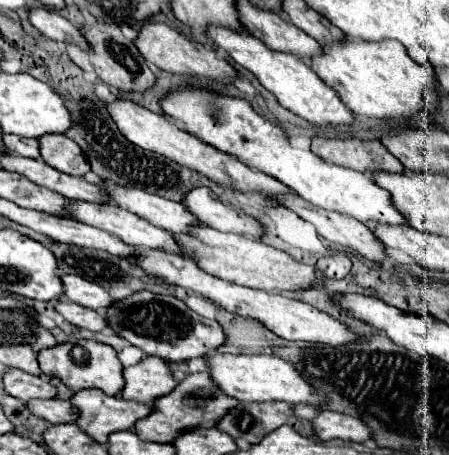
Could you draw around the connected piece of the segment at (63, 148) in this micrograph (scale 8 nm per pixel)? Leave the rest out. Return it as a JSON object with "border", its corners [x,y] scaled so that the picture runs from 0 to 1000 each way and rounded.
{"border":[[[107,292],[94,297],[85,314],[89,314],[89,341],[111,367],[129,376],[147,376],[151,385],[192,385],[200,376],[187,336],[147,297]]]}

